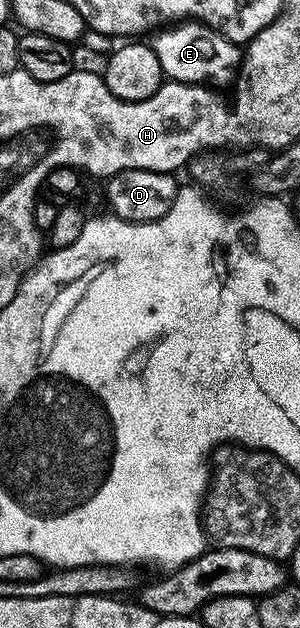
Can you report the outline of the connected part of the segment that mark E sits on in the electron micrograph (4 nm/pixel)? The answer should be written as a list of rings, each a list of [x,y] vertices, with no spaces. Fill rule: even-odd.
[[[184,21],[179,25],[165,26],[156,33],[157,35],[150,39],[150,46],[169,80],[212,85],[215,84],[215,79],[223,77],[224,71],[230,70],[231,67],[232,70],[239,68],[242,58],[241,48],[205,23]]]

